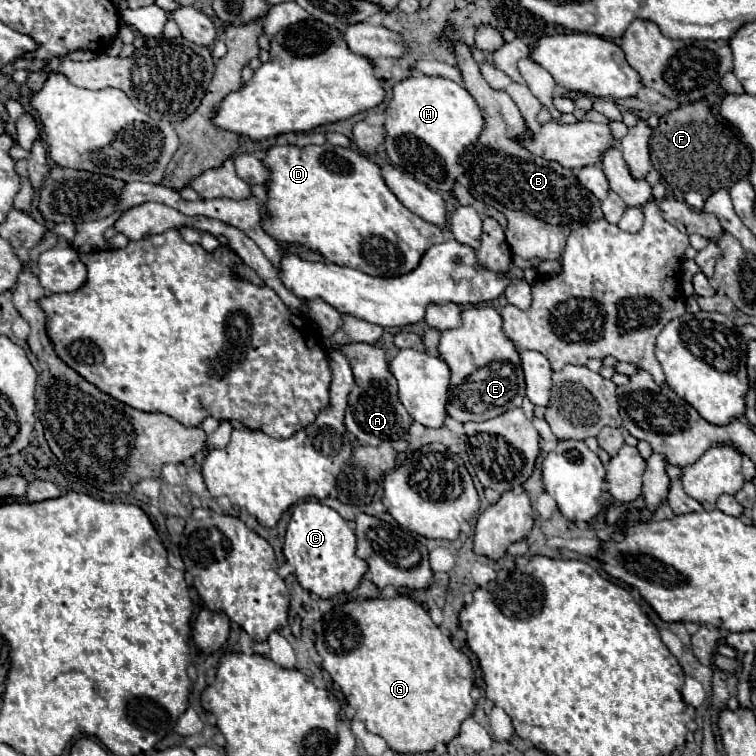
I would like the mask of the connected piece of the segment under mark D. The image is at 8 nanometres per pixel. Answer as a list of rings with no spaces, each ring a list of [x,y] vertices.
[[[277,144],[267,150],[263,164],[271,170],[263,228],[281,244],[305,244],[307,248],[317,248],[317,252],[321,252],[327,262],[333,262],[337,266],[357,268],[369,276],[395,278],[413,272],[419,266],[423,254],[433,244],[445,240],[443,230],[405,208],[385,184],[381,168],[353,148],[339,148],[331,144],[305,148],[293,144]]]

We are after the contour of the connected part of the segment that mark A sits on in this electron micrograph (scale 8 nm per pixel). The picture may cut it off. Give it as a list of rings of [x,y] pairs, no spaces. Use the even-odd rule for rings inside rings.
[[[335,344],[333,350],[341,350],[347,356],[351,370],[353,370],[353,376],[355,376],[355,388],[349,394],[349,406],[345,412],[347,430],[363,446],[379,446],[381,442],[407,438],[407,432],[409,432],[413,418],[409,416],[405,406],[399,402],[397,380],[389,372],[387,352],[375,344],[345,344],[345,346]]]

